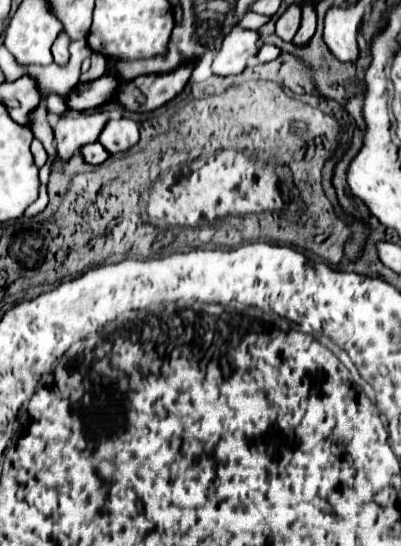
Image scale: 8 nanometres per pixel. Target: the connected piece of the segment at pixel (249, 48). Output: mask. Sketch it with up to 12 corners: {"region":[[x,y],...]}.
{"region":[[235,27],[215,49],[213,75],[245,69],[259,51],[257,31]]}

